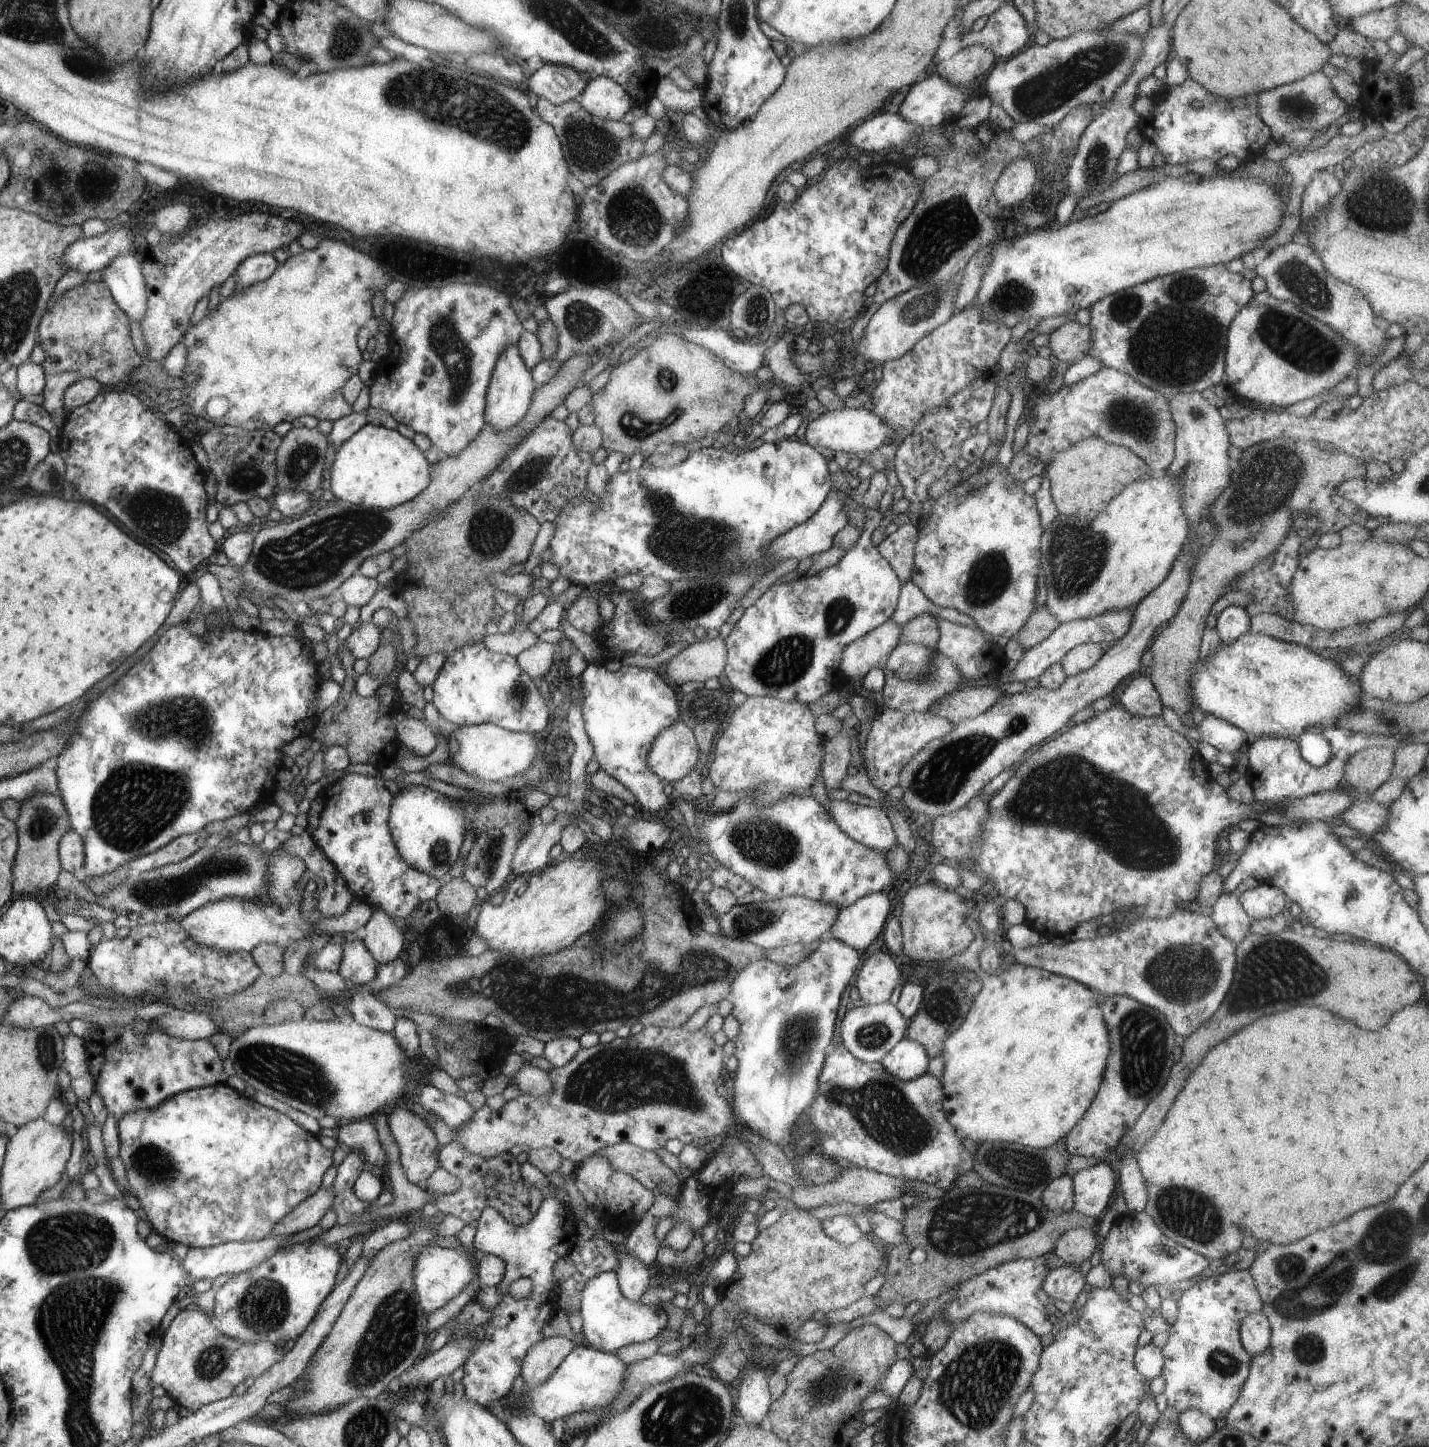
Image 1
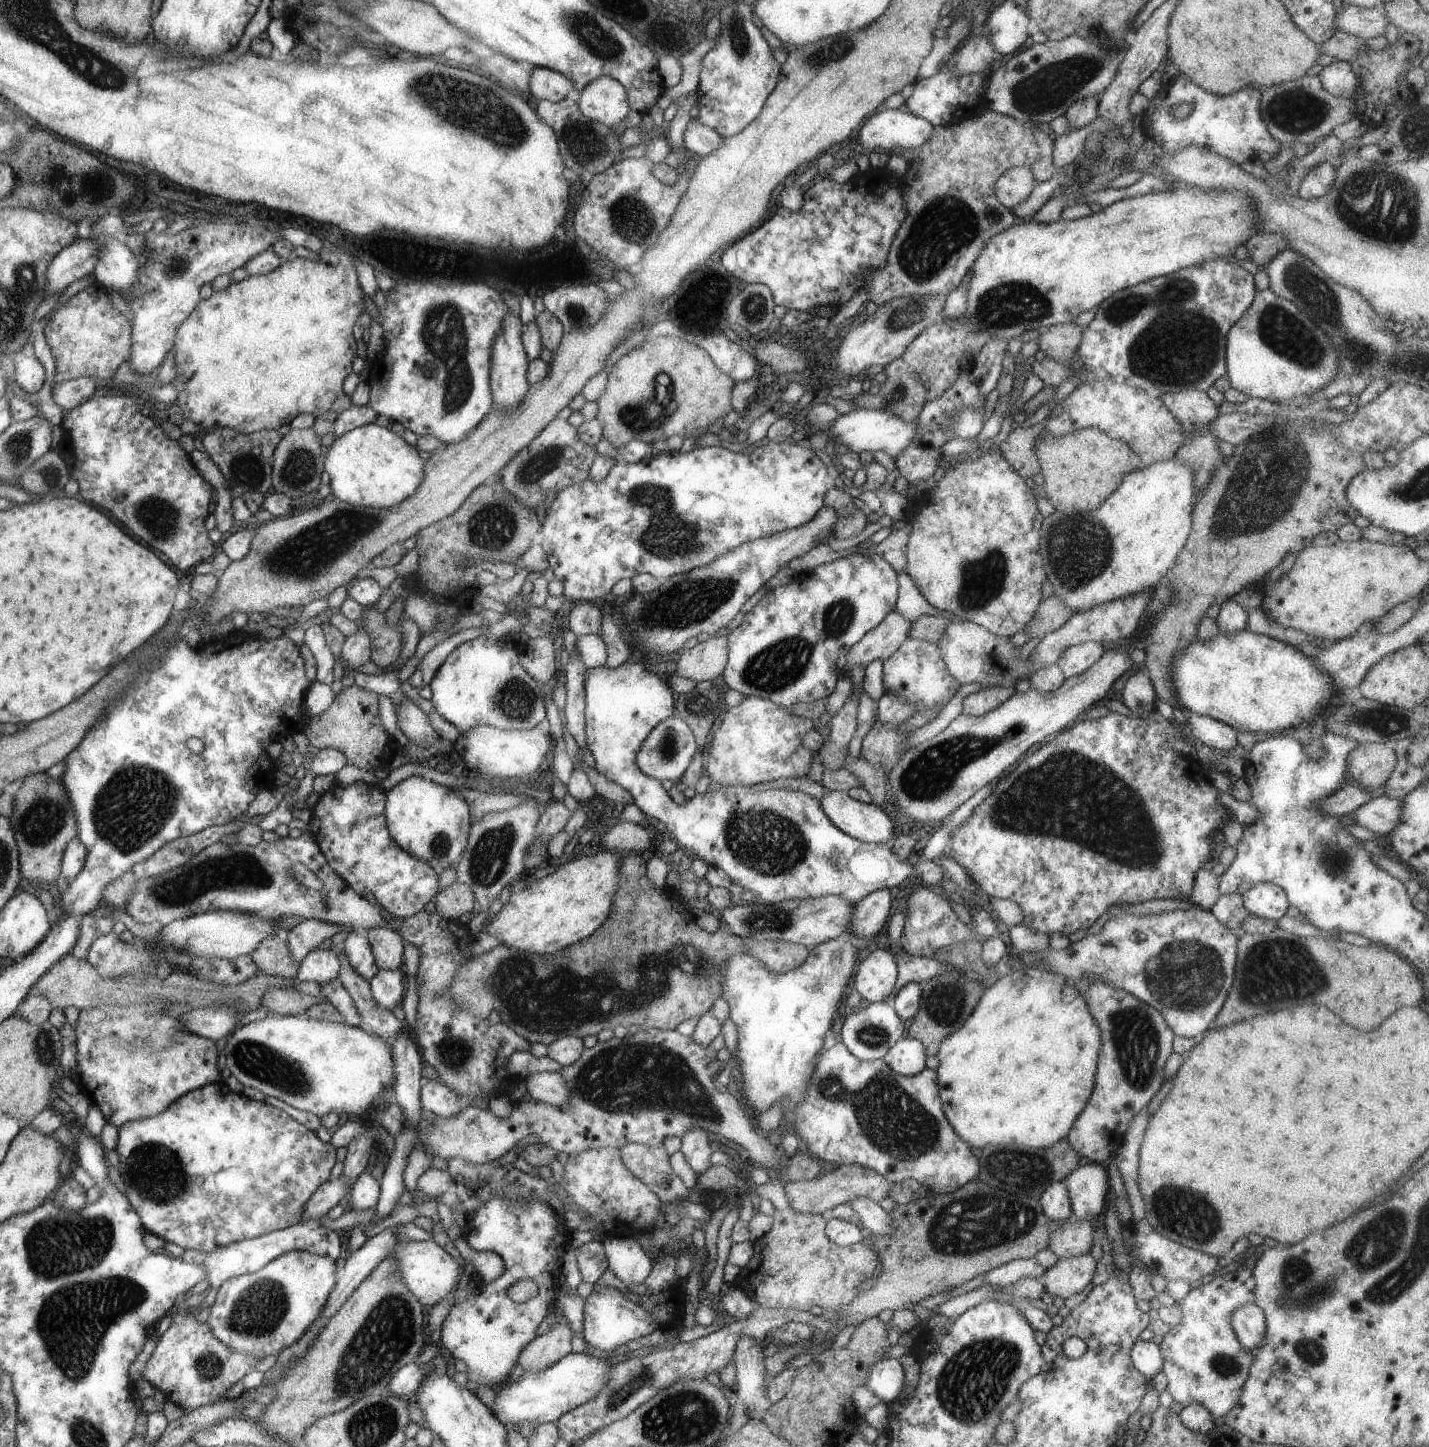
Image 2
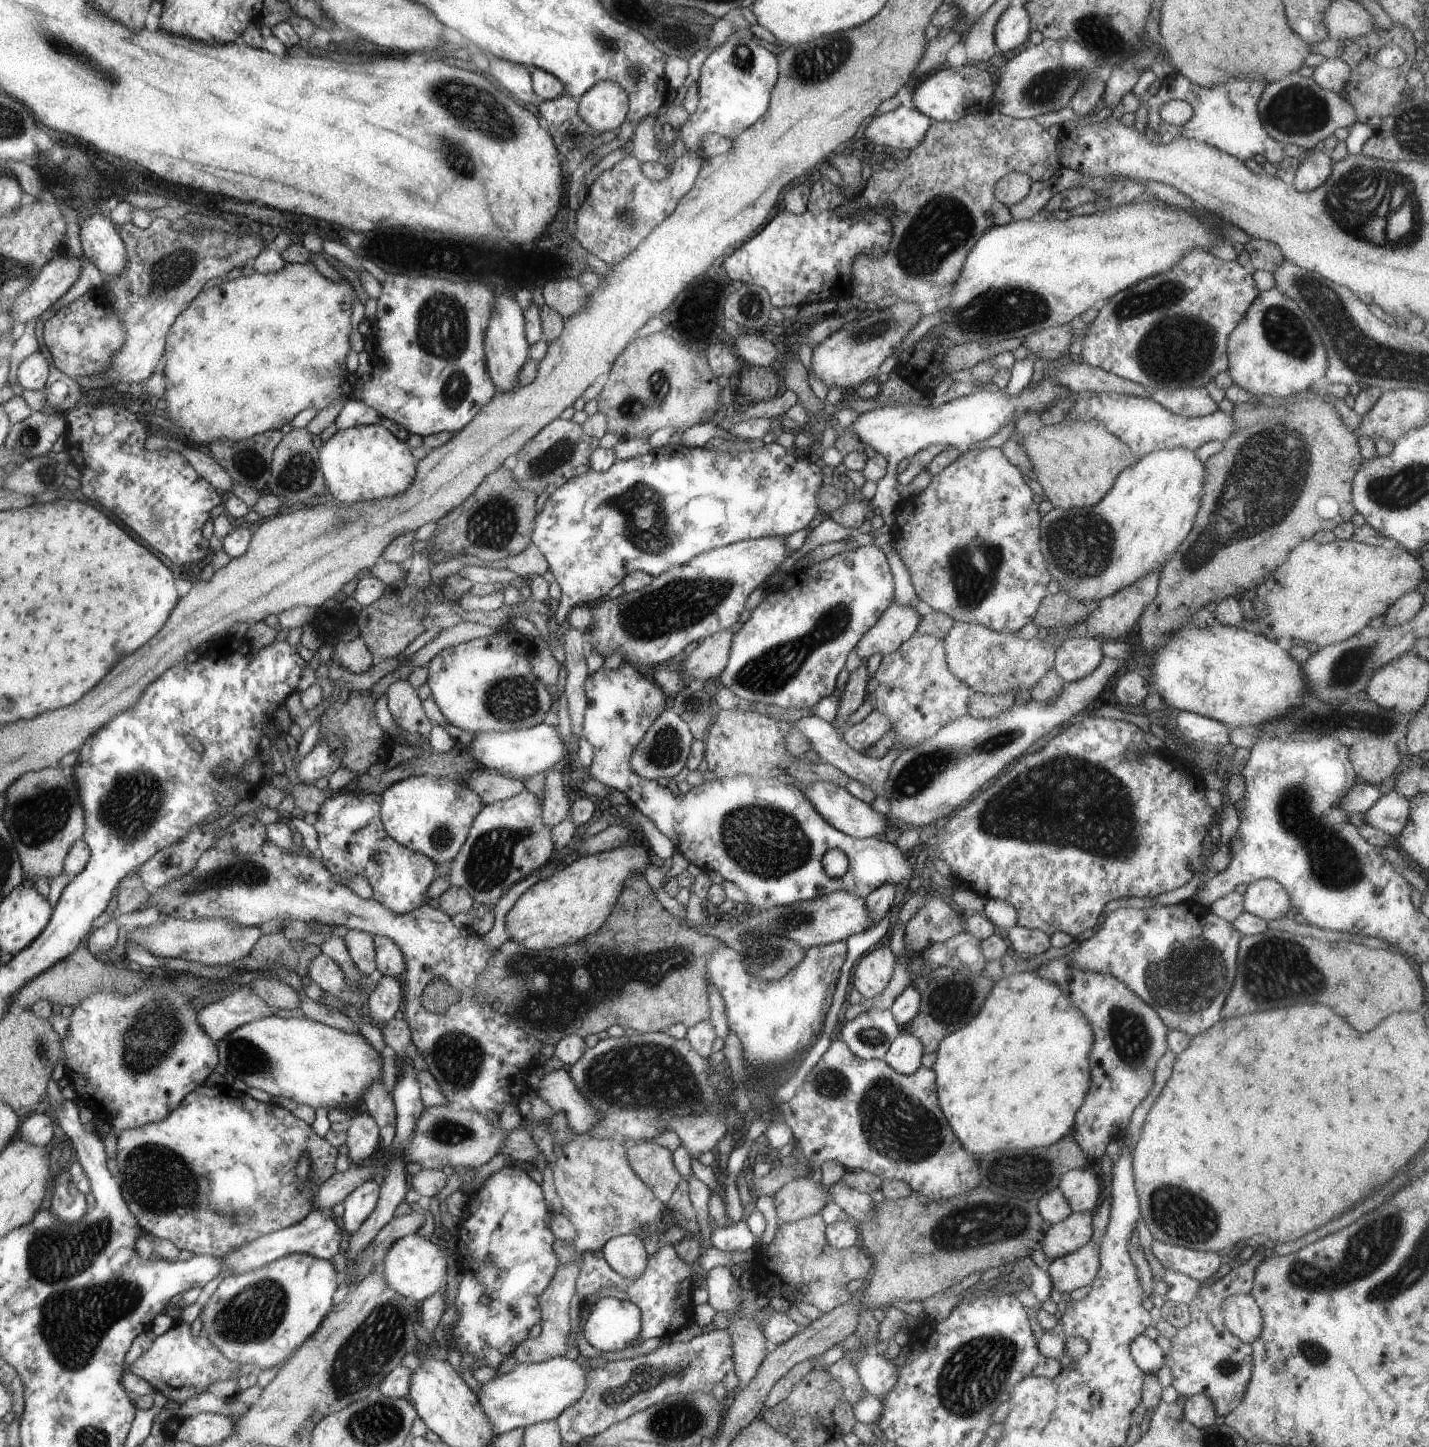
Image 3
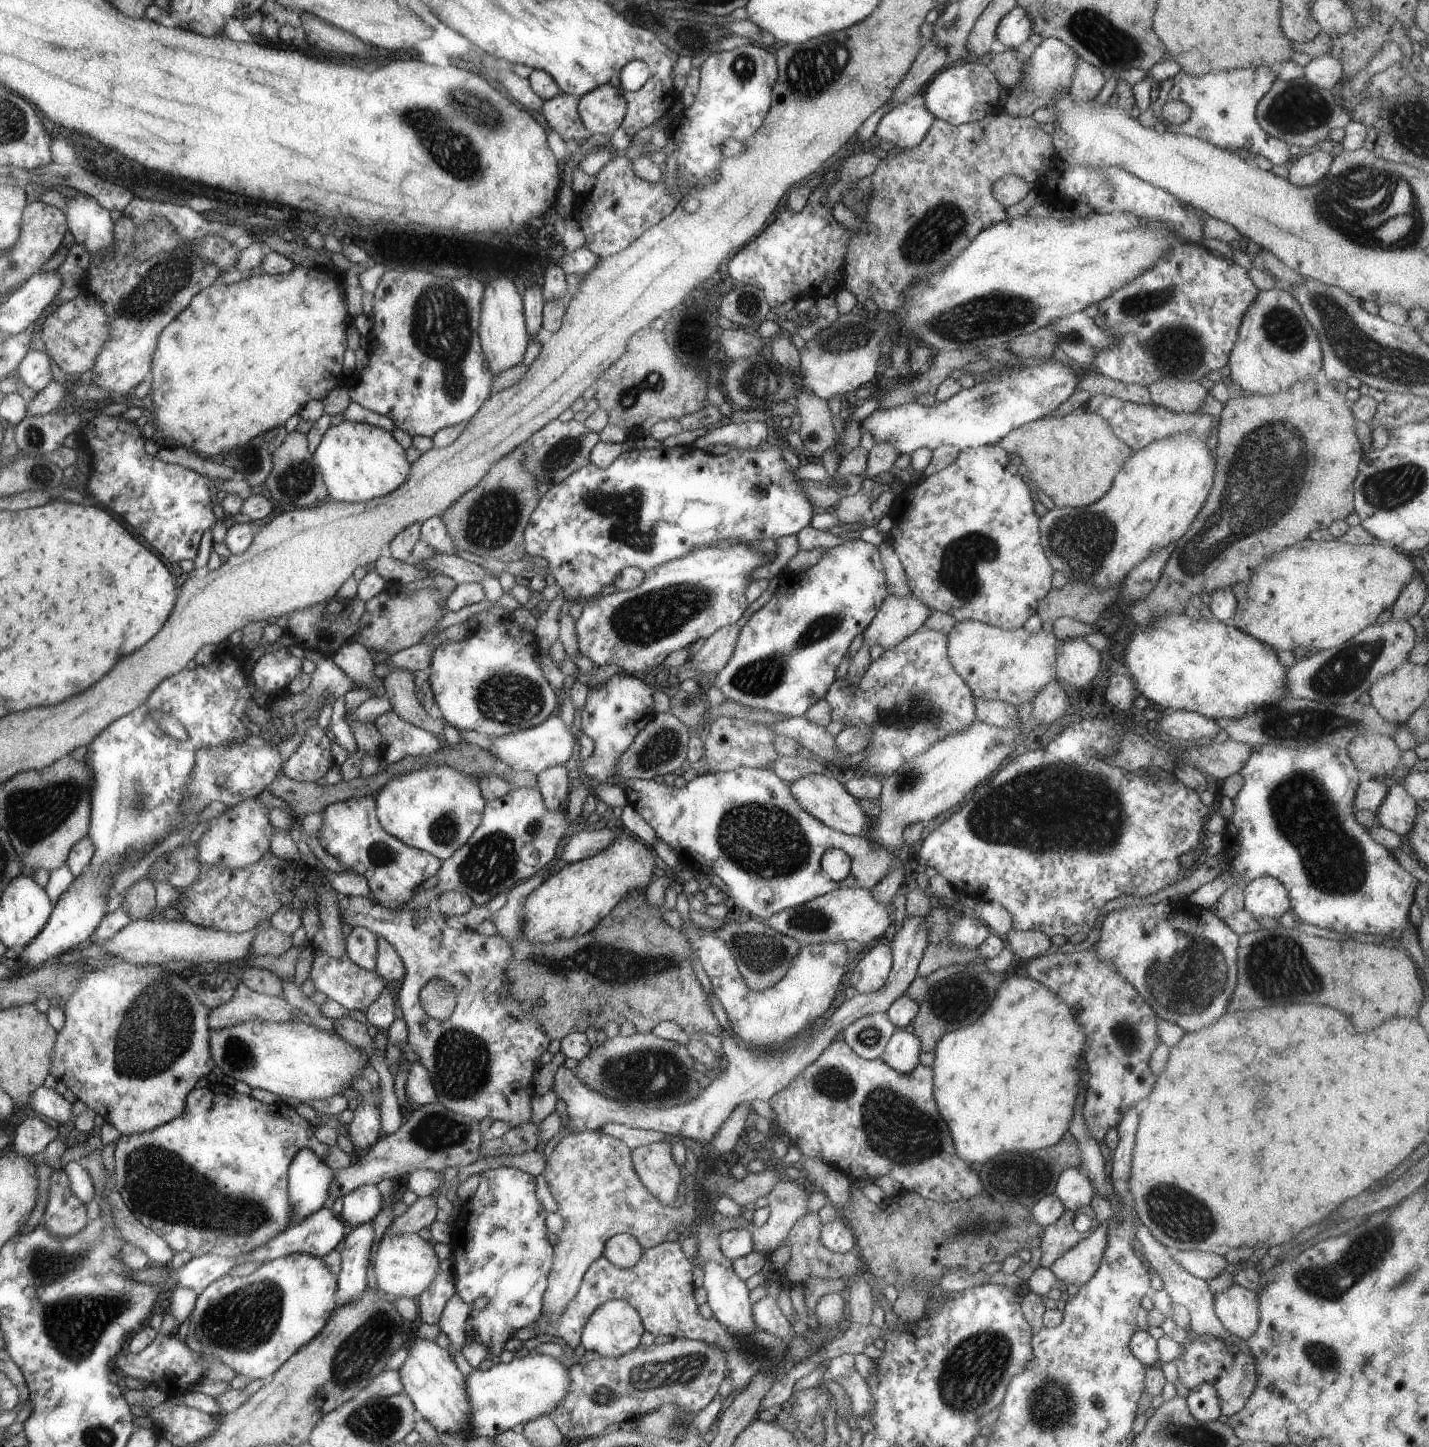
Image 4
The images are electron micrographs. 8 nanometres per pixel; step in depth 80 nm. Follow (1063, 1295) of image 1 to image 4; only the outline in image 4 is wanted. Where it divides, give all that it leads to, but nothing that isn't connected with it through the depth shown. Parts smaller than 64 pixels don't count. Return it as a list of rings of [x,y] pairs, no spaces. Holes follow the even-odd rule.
[[[1098,1224],[1094,1232],[1070,1248],[1064,1256],[1050,1264],[1049,1270],[1055,1275],[1059,1284],[1074,1284],[1082,1287],[1097,1272],[1102,1264],[1106,1246],[1110,1240],[1108,1224]]]

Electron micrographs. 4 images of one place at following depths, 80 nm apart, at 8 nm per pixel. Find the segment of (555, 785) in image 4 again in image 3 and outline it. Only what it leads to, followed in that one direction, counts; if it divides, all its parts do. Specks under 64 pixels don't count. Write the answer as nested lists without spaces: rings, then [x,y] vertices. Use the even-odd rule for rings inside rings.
[[[560,767],[550,769],[546,773],[546,782],[544,790],[542,790],[542,822],[548,828],[564,822],[568,818],[568,812],[573,808],[573,804],[568,800],[568,791],[565,790],[564,774]]]

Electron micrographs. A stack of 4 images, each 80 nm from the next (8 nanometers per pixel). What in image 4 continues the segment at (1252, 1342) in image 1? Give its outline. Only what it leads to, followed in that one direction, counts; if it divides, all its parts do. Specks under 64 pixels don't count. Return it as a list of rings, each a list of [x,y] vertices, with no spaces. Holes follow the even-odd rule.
[[[1238,1282],[1231,1285],[1228,1289],[1214,1293],[1213,1306],[1216,1317],[1228,1328],[1228,1331],[1242,1340],[1248,1341],[1250,1336],[1258,1329],[1260,1302],[1255,1291],[1242,1287]]]

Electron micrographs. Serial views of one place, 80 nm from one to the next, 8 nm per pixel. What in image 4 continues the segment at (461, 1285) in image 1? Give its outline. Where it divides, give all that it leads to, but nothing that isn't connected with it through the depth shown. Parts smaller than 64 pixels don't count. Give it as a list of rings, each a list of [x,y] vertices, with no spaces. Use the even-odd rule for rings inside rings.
[[[418,1233],[413,1234],[390,1234],[384,1235],[380,1239],[375,1257],[373,1258],[374,1273],[377,1288],[392,1298],[406,1297],[417,1300],[430,1284],[434,1283],[434,1278],[438,1276],[441,1269],[440,1260],[432,1248],[432,1242],[422,1240]]]

